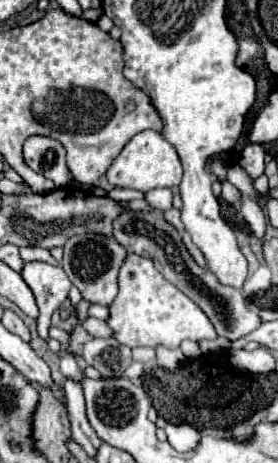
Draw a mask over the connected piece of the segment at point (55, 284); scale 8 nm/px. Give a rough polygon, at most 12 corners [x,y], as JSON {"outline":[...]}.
{"outline":[[24,265],[22,279],[40,309],[37,332],[48,340],[52,313],[72,283],[60,265]]}

